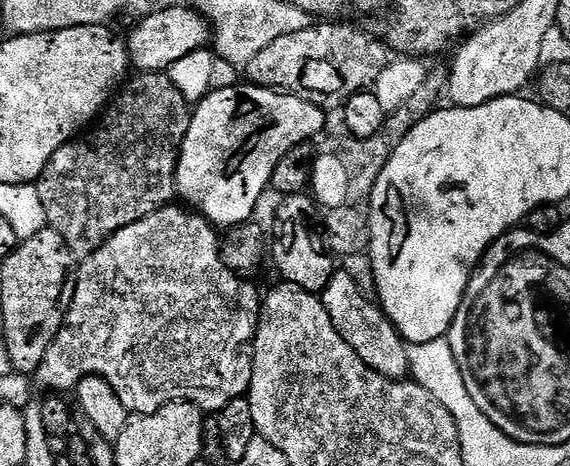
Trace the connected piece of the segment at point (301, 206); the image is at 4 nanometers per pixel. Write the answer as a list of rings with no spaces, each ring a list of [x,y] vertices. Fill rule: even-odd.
[[[309,194],[286,196],[277,208],[277,225],[271,228],[271,236],[277,241],[271,244],[271,260],[277,263],[281,271],[280,279],[287,284],[294,284],[314,294],[325,291],[327,282],[331,282],[335,265],[334,253],[331,251],[326,233],[323,231],[323,220],[319,215],[318,205]]]

